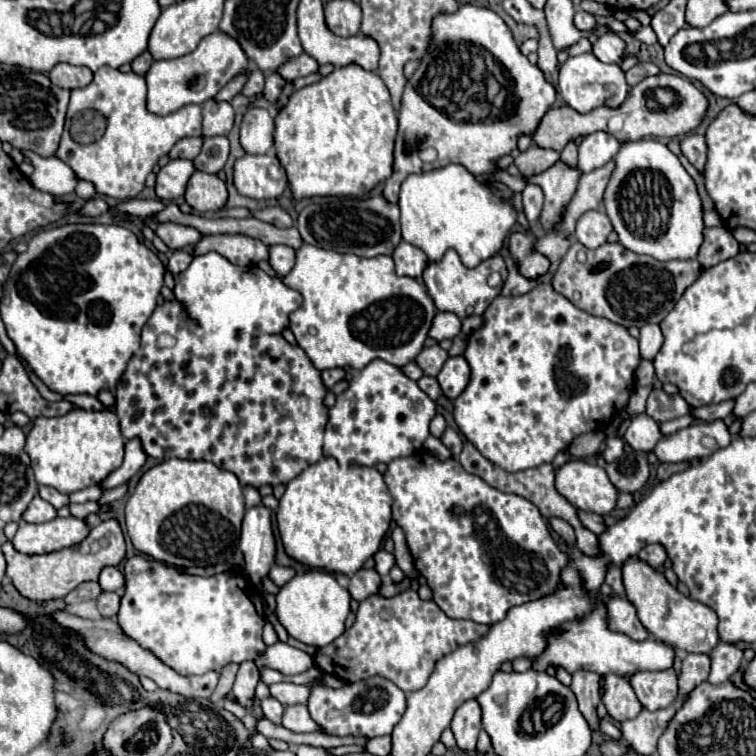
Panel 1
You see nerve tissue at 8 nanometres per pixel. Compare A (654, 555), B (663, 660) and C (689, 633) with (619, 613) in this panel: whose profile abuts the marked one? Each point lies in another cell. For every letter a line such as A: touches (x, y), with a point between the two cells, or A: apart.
A: apart
B: touches (618, 630)
C: touches (638, 616)

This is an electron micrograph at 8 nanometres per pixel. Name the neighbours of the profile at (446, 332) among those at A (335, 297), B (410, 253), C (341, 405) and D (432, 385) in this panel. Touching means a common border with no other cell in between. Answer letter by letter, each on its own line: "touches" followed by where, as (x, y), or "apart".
A: touches (431, 324)
B: apart
C: apart
D: apart

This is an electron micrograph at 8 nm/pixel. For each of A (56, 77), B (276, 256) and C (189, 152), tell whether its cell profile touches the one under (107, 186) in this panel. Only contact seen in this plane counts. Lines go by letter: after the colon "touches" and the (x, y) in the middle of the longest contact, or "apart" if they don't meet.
A: touches (84, 86)
B: apart
C: touches (183, 138)

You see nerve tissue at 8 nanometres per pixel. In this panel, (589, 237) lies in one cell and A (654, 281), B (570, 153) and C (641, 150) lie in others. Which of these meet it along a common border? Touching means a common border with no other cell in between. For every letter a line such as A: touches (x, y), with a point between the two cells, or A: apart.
A: touches (587, 247)
B: apart
C: touches (609, 219)

